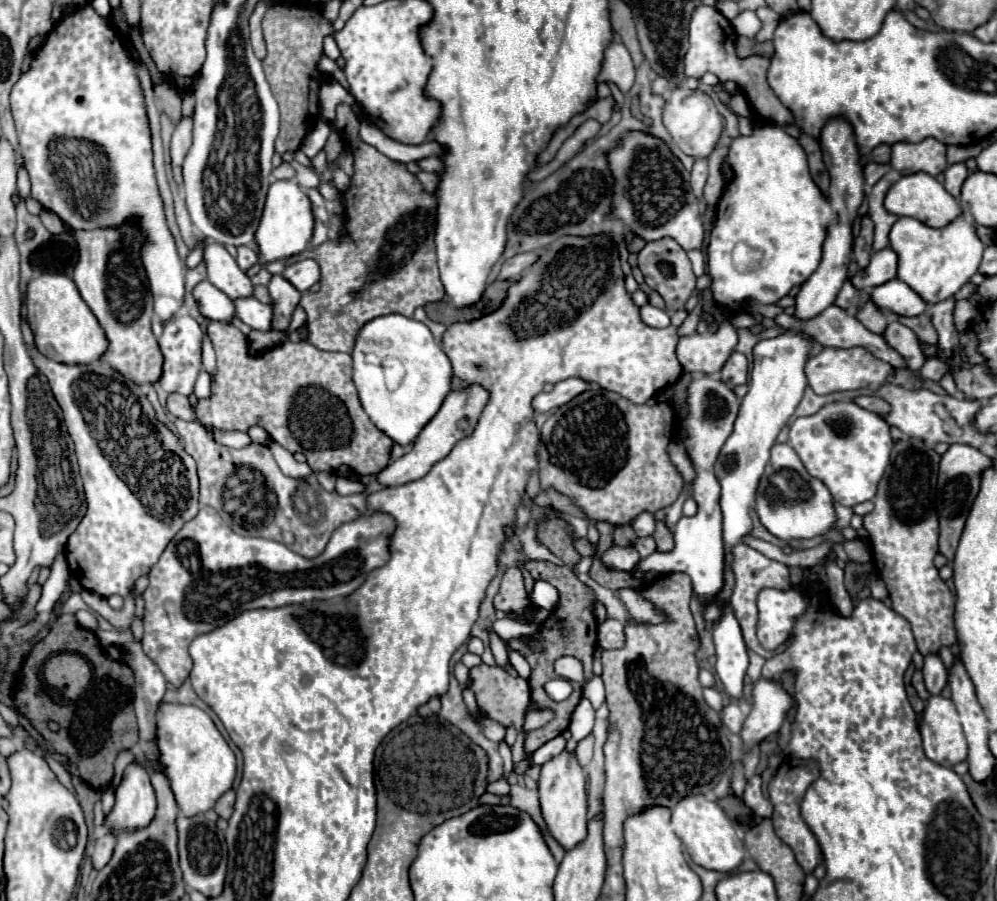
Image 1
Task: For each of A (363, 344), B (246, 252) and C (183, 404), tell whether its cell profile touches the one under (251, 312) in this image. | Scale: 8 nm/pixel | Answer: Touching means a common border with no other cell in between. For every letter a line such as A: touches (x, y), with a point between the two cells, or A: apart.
A: apart
B: apart
C: apart

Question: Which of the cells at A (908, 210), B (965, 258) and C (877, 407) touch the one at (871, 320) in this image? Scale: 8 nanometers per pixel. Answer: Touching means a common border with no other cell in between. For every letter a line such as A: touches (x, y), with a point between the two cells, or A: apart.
A: apart
B: apart
C: apart

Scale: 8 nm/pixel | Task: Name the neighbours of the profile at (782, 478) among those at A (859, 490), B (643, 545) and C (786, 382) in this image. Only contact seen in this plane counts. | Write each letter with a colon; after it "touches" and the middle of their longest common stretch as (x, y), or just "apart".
A: touches (810, 473)
B: apart
C: touches (762, 475)

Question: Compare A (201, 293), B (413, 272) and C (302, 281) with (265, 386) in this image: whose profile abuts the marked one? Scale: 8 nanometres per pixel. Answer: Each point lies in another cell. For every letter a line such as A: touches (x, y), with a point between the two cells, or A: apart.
A: touches (219, 320)
B: touches (324, 350)
C: apart

